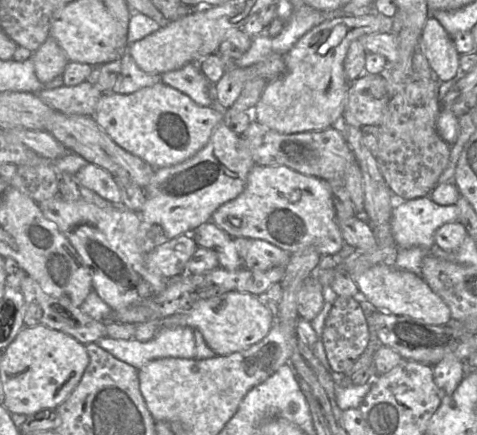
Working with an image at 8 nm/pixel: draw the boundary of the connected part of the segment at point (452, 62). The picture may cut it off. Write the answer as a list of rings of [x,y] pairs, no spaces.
[[[431,16],[421,31],[418,50],[425,55],[440,82],[448,81],[460,72],[460,54],[455,48],[452,36]]]

